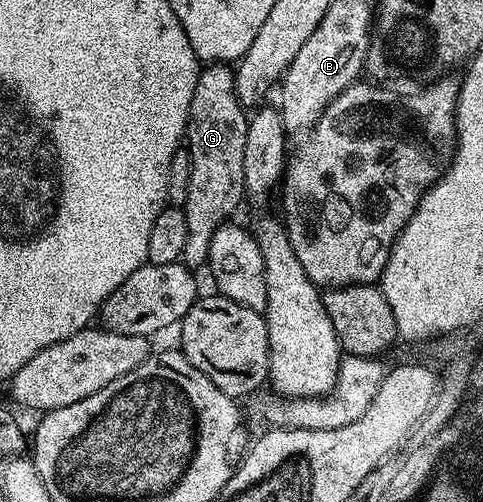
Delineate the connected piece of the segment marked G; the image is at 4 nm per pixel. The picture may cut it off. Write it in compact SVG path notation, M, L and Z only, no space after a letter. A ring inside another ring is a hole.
M213 63L205 66L198 77L198 85L194 89L194 97L190 101L188 114L188 129L186 132L186 148L192 158L190 169L189 192L183 206L186 217L186 246L182 249L180 258L185 267L203 268L208 262L210 241L214 233L233 218L232 215L245 202L244 178L242 177L242 157L246 146L246 129L248 115L246 109L238 101L236 92L236 73L231 66Z

